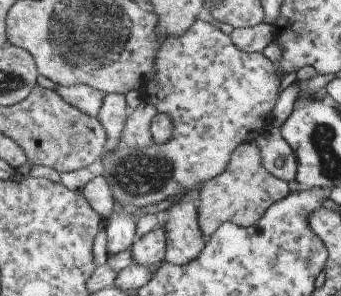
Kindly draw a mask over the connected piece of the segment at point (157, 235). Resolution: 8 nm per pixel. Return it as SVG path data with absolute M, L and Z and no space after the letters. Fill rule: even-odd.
M163 226L156 227L151 232L145 233L143 236L136 238L131 243L130 255L135 261L134 264L139 266L156 265L165 259L165 235Z

